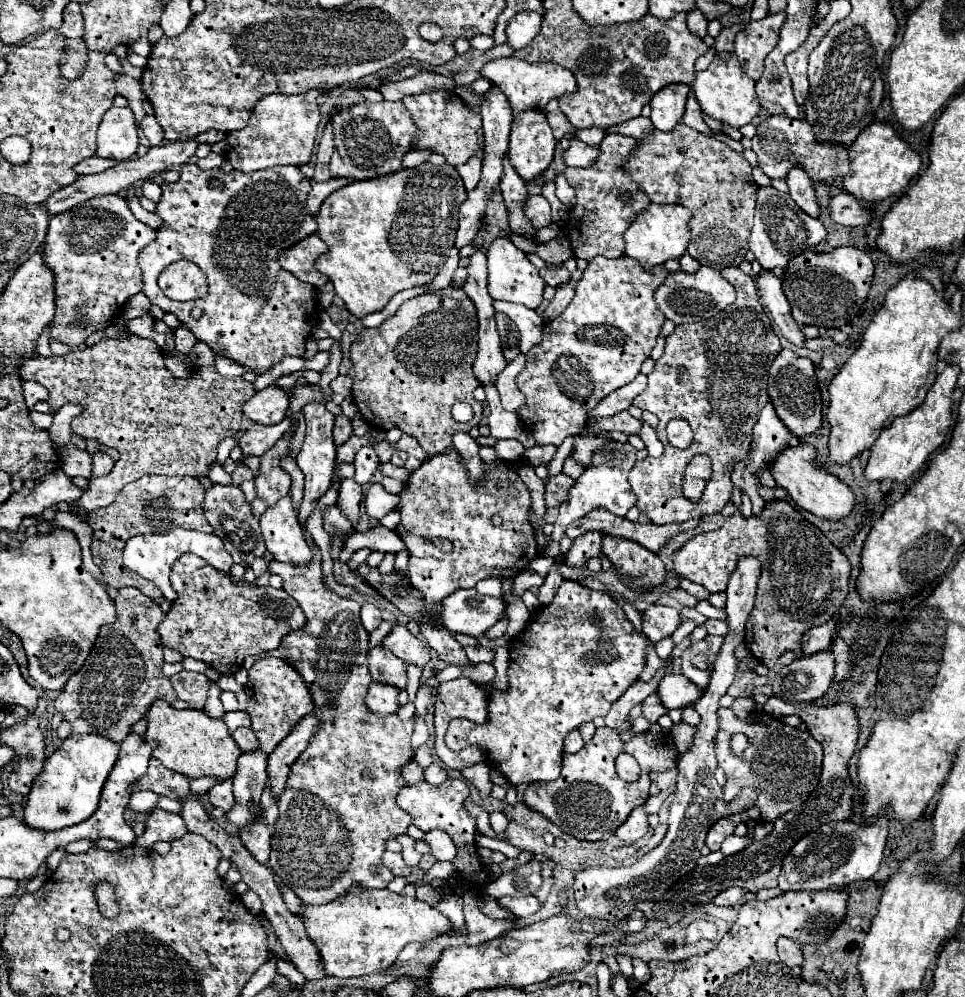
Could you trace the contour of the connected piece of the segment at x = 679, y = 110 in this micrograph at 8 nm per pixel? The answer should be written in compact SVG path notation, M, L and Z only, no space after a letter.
M671 84L671 86L659 90L651 98L651 102L649 102L651 116L649 116L649 120L653 122L653 126L657 130L669 132L677 126L677 122L681 120L681 116L685 112L687 94L689 94L687 84Z

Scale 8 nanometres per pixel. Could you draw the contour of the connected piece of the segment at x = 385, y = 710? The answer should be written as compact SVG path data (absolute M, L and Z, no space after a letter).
M373 682L369 686L367 692L367 708L371 712L375 712L377 716L387 716L387 714L395 714L399 708L399 700L397 700L397 688L389 686L389 684L379 684Z

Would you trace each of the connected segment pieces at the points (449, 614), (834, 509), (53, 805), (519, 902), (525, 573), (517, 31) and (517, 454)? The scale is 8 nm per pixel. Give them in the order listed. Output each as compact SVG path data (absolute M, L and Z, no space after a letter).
M459 588L443 600L443 622L449 632L485 636L505 614L505 600L479 594L475 588Z
M809 444L789 446L769 464L769 472L775 476L777 486L787 490L789 498L801 510L807 510L807 512L811 512L823 520L841 520L841 518L849 516L851 510L855 508L855 504L857 504L855 494L835 474L831 474L827 468L819 466L815 462L815 458L817 458L817 450Z
M71 734L49 758L33 780L25 804L25 824L39 830L59 830L87 820L99 806L99 796L109 772L115 766L119 744L105 736Z
M501 896L497 898L499 906L509 910L520 918L528 917L537 912L539 909L539 900L535 896L525 896L525 898L509 898L509 896Z
M525 568L525 570L521 570L521 572L513 578L513 590L515 590L515 594L523 596L523 592L525 592L527 588L531 588L531 586L541 586L543 580L545 580L545 576L537 574L537 572L531 570L531 568Z
M517 12L507 24L507 44L515 50L525 48L539 34L541 20L539 12Z
M499 440L495 444L495 450L497 450L499 458L507 460L507 462L517 462L523 456L523 446L517 440Z

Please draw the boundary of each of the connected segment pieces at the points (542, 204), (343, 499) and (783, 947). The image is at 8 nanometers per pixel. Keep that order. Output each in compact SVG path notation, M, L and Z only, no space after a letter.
M531 196L525 206L527 218L535 224L535 228L543 228L551 224L551 208L543 196Z
M341 480L339 486L339 498L337 498L337 506L339 510L351 518L353 528L357 530L357 522L359 522L359 504L363 498L363 490L355 480Z
M781 938L777 942L777 950L779 950L779 960L783 964L787 964L789 968L795 968L795 966L803 966L803 954L801 954L801 946L789 938Z

